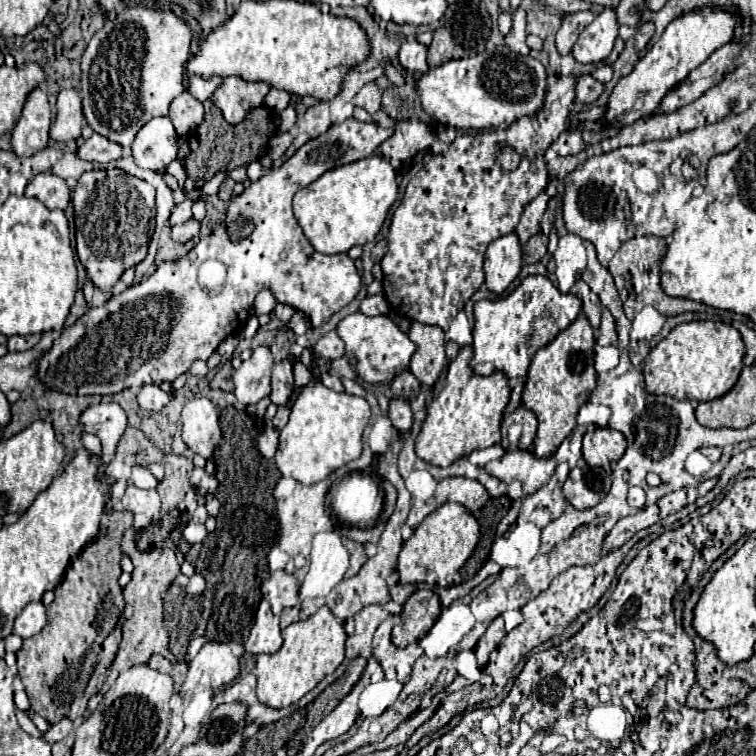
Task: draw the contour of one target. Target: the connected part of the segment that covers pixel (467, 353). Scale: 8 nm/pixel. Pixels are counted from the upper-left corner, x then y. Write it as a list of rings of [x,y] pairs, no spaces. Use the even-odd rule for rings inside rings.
[[[462,346],[458,356],[450,362],[446,386],[440,396],[428,406],[426,420],[416,440],[416,454],[434,466],[446,468],[474,450],[500,442],[502,412],[510,400],[508,378],[504,372],[494,372],[490,376],[476,374],[470,366],[472,356],[472,346]]]

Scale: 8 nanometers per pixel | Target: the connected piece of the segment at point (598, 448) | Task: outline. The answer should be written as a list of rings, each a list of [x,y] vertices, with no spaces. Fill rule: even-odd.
[[[590,428],[584,434],[582,454],[588,466],[610,466],[626,452],[626,438],[612,428]]]

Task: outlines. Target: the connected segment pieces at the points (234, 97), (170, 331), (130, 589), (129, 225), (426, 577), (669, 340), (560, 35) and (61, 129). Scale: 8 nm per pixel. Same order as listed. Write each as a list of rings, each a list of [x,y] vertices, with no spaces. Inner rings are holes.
[[[226,78],[220,88],[210,96],[214,106],[218,106],[230,124],[238,124],[246,114],[262,106],[270,86],[264,82],[242,82],[242,78]]]
[[[348,118],[338,126],[330,126],[326,134],[306,142],[280,168],[268,170],[240,196],[230,200],[224,222],[228,240],[220,240],[214,246],[200,246],[198,242],[198,246],[194,246],[184,258],[160,264],[156,272],[150,278],[142,280],[138,286],[126,288],[122,294],[110,298],[100,308],[90,308],[80,320],[76,320],[76,324],[62,332],[62,336],[52,344],[48,352],[44,352],[44,356],[38,360],[36,378],[50,390],[72,396],[118,394],[124,388],[140,388],[146,382],[172,382],[180,374],[188,372],[194,360],[208,360],[226,336],[240,332],[240,328],[250,318],[256,294],[264,288],[274,294],[276,302],[300,310],[308,318],[312,328],[326,324],[332,314],[336,314],[340,308],[356,298],[360,290],[358,270],[348,254],[328,256],[316,252],[310,246],[308,238],[304,236],[292,214],[292,198],[300,188],[318,180],[326,170],[370,156],[386,138],[390,138],[392,132],[392,128],[382,128],[374,122],[366,124],[356,118]],[[218,262],[224,264],[226,276],[208,274],[208,268],[218,266]]]
[[[128,530],[122,540],[122,550],[132,558],[134,562],[134,572],[132,572],[132,582],[124,588],[124,600],[126,600],[126,610],[124,610],[124,626],[122,626],[122,642],[120,650],[116,654],[114,664],[110,666],[112,674],[118,674],[122,670],[128,670],[134,664],[142,664],[150,658],[150,654],[162,654],[166,656],[172,664],[172,678],[174,678],[174,688],[176,692],[182,688],[188,664],[178,662],[174,654],[168,648],[168,630],[162,624],[162,594],[168,590],[168,586],[174,582],[174,578],[180,574],[180,564],[176,560],[176,554],[170,548],[160,548],[152,552],[138,552],[136,544],[128,544]]]
[[[118,168],[84,172],[72,194],[76,222],[76,252],[88,278],[108,290],[126,268],[136,266],[148,252],[148,226],[154,214],[154,188]]]
[[[446,502],[438,506],[432,514],[428,514],[422,520],[422,524],[414,530],[412,538],[402,544],[398,556],[400,584],[426,582],[432,586],[450,586],[456,572],[470,558],[478,540],[480,540],[480,524],[462,504]]]
[[[692,320],[678,324],[660,340],[644,360],[644,382],[650,394],[664,394],[676,400],[714,400],[724,396],[738,380],[744,358],[744,342],[736,328],[724,322]]]
[[[578,12],[578,14],[572,14],[568,18],[564,18],[560,30],[556,32],[556,50],[558,54],[570,54],[572,52],[572,46],[574,42],[578,40],[580,32],[594,20],[594,14],[592,12]]]
[[[62,90],[58,94],[58,116],[56,122],[50,128],[50,138],[56,142],[76,140],[82,132],[82,126],[86,124],[84,112],[82,112],[82,98],[76,90]]]

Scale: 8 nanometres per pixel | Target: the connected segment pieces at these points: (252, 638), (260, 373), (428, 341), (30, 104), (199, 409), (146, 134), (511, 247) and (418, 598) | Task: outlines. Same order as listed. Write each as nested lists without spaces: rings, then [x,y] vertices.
[[[266,600],[260,602],[260,608],[254,618],[254,626],[244,644],[248,654],[274,654],[282,646],[282,634],[278,626],[278,616],[272,614],[270,604]]]
[[[258,346],[248,360],[234,372],[234,394],[240,404],[254,406],[270,394],[270,374],[274,358],[268,346]]]
[[[412,322],[408,330],[408,338],[418,346],[416,354],[410,362],[410,372],[426,386],[434,386],[438,376],[446,366],[446,340],[444,332],[438,326],[428,326],[420,322]]]
[[[36,88],[30,92],[22,116],[12,130],[12,152],[18,156],[32,156],[48,146],[50,106],[46,92]]]
[[[194,398],[182,410],[182,440],[194,452],[210,460],[218,446],[222,432],[218,422],[218,410],[208,398]]]
[[[168,116],[152,118],[132,142],[132,158],[140,168],[162,170],[178,154],[178,134]]]
[[[512,232],[496,238],[484,254],[486,288],[496,294],[502,294],[518,276],[520,268],[522,268],[522,246],[518,242],[518,236]]]
[[[416,590],[400,614],[400,624],[392,630],[392,642],[400,648],[418,642],[440,614],[440,596],[432,590]]]

